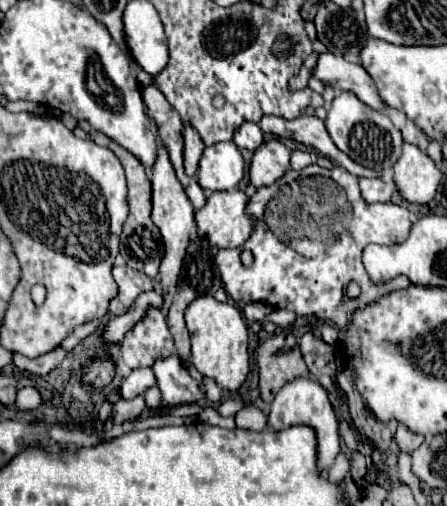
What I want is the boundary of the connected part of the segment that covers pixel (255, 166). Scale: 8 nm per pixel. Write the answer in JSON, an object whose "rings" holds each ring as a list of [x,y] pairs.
{"rings":[[[277,139],[265,141],[253,151],[249,165],[249,181],[253,187],[265,187],[277,181],[289,167],[289,149]]]}

